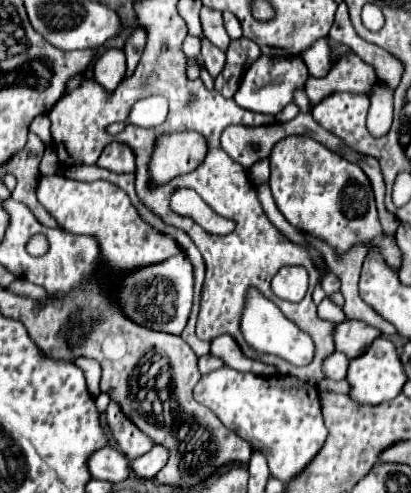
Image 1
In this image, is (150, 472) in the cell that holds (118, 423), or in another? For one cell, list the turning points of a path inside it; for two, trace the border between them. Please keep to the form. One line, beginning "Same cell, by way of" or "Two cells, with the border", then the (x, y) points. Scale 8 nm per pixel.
Two cells, with the border (132, 460), (137, 459), (137, 457), (141, 457), (141, 455), (145, 455), (145, 453), (148, 453), (154, 447), (154, 444)

